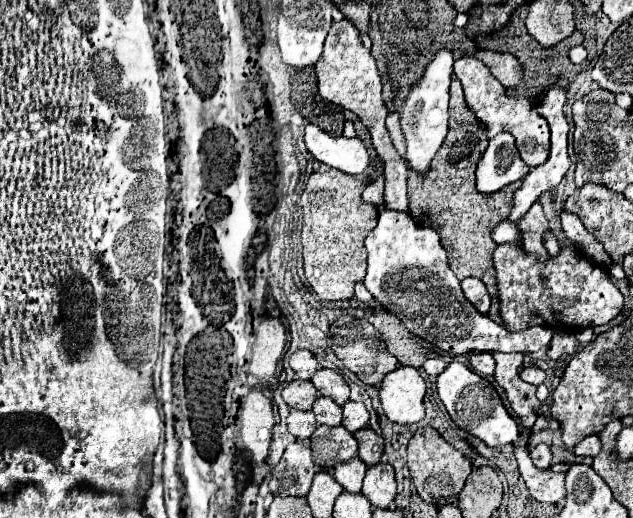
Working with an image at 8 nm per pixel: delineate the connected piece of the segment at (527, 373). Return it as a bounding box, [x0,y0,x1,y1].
[521,366,545,386]

